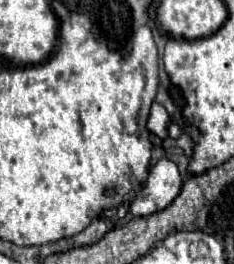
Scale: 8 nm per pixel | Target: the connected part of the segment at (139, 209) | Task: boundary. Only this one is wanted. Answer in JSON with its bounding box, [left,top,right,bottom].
[130,160,182,216]

